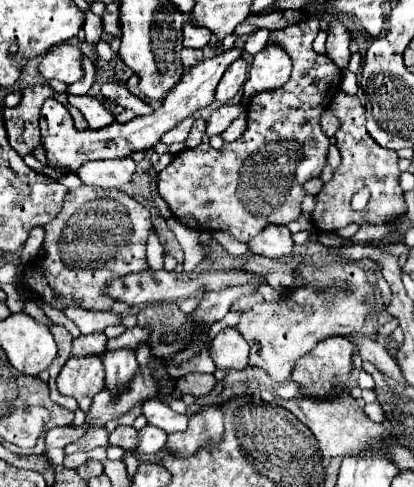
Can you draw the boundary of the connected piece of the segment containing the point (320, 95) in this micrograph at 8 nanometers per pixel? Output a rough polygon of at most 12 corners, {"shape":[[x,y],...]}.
{"shape":[[315,16],[271,32],[289,82],[247,130],[185,148],[157,192],[181,224],[247,242],[289,224],[327,164],[319,118],[341,68]]}

